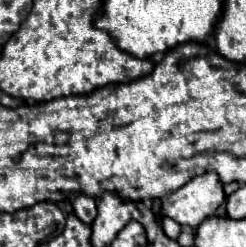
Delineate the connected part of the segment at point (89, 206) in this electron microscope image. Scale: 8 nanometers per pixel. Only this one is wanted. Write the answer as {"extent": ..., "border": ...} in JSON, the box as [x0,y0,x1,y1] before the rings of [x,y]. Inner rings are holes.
{"extent":[72,193,96,223],"border":[[[80,193],[80,195],[74,197],[72,207],[74,207],[74,213],[78,215],[80,221],[84,221],[84,223],[94,221],[94,217],[96,217],[96,199],[94,197],[88,197],[88,195]]]}

